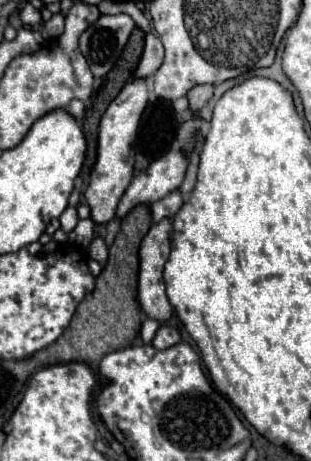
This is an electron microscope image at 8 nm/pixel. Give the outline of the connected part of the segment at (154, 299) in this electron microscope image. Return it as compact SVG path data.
M162 219L152 225L140 243L140 273L138 273L138 301L146 317L168 321L172 305L164 287L164 265L170 255L170 229L172 221Z

